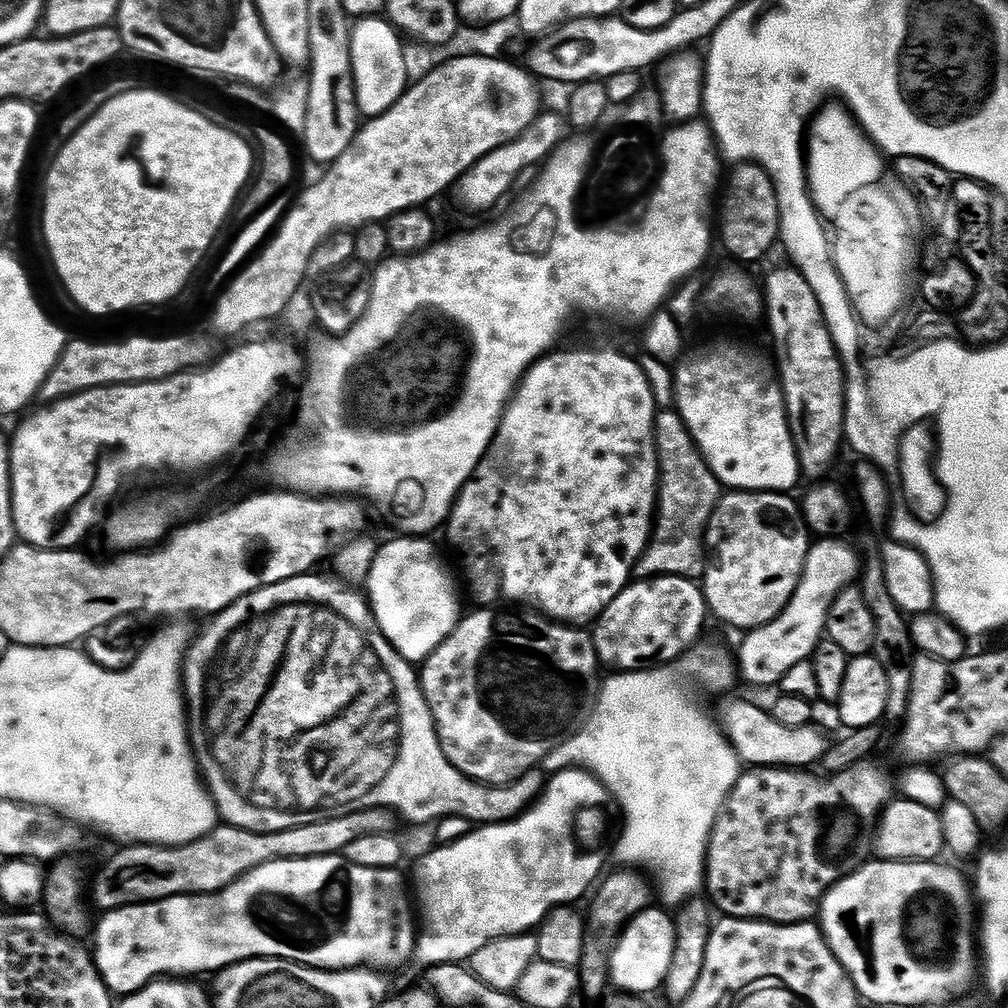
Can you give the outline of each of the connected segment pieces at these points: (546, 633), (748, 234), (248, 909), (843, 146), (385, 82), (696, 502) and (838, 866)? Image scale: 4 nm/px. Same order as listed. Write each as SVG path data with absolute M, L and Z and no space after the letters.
M476 610L463 617L456 629L446 637L442 643L429 654L427 660L423 661L419 669L420 689L424 692L426 702L430 706L430 714L436 723L436 733L440 739L442 750L446 758L463 776L469 776L481 784L489 786L511 786L516 781L528 775L529 772L539 769L540 763L551 754L555 748L563 749L568 741L580 735L585 724L588 723L592 712L596 708L596 698L602 683L601 677L596 677L602 672L602 665L596 651L591 635L587 631L577 630L572 626L561 626L556 622L540 622L536 628L536 636L527 636L520 628L515 628L508 620L503 620L500 616L495 616L492 610Z
M744 162L737 165L728 186L724 200L724 236L725 248L736 258L744 262L760 259L779 239L780 211L777 192L772 178L760 165Z
M344 855L319 856L305 860L275 860L269 864L258 866L250 874L246 874L238 882L220 892L210 892L206 896L175 896L165 900L155 900L152 904L126 904L116 906L113 912L107 914L102 924L102 936L98 940L98 948L94 950L96 966L104 977L104 985L109 992L117 997L131 996L147 984L161 978L192 978L199 972L215 974L223 969L240 964L243 960L292 960L295 964L305 964L308 968L325 970L360 970L367 966L372 970L378 968L400 968L407 962L418 948L418 924L414 915L414 900L410 895L410 884L404 881L403 871L395 868L370 870L366 866L354 866Z
M825 103L813 115L806 128L806 171L808 174L808 193L816 203L816 210L823 216L834 216L842 204L842 200L856 190L866 190L870 187L870 180L874 170L885 160L880 149L875 148L870 140L862 134L862 130L854 124L852 112L843 103Z
M361 19L352 29L352 73L356 97L361 113L368 118L383 116L390 111L410 87L404 57L405 45L400 42L400 32L387 19L380 19Z
M660 410L656 413L656 456L660 459L660 487L658 507L654 517L654 531L648 542L647 552L636 564L635 575L642 580L650 580L658 576L699 577L706 567L708 523L722 495L720 479L710 470L686 422L675 410L669 410L669 412Z
M861 762L856 764L852 768L846 768L841 772L833 772L831 774L819 774L820 776L811 776L813 773L808 770L793 770L791 768L757 768L755 766L749 767L747 770L741 771L739 778L736 780L736 785L732 788L732 792L728 796L728 801L724 803L724 810L720 814L720 819L717 820L715 828L712 830L712 836L708 840L708 858L706 861L706 892L712 895L712 900L721 908L725 917L737 916L740 920L766 920L769 924L802 924L811 921L813 917L819 913L822 907L822 901L824 896L827 895L829 888L838 883L838 881L844 879L846 876L852 875L857 872L859 868L864 867L865 864L869 863L870 857L874 852L874 840L873 833L875 833L880 817L885 808L890 803L890 797L888 797L888 776L880 768L875 768L872 762Z

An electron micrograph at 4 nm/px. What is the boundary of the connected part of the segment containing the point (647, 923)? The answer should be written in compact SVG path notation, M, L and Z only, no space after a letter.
M648 908L637 915L613 949L609 975L611 983L621 991L646 996L648 992L658 992L669 976L676 950L676 924L671 915L657 909Z

